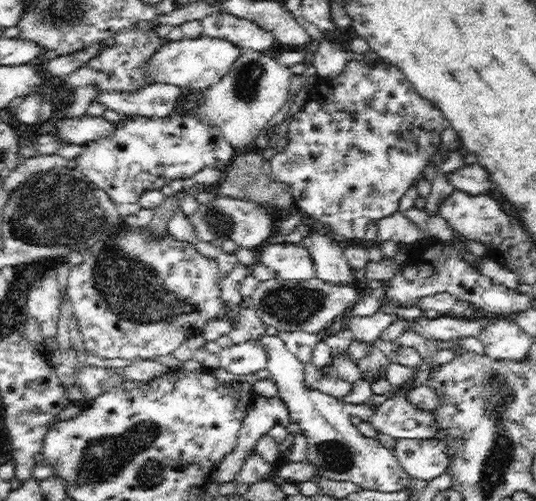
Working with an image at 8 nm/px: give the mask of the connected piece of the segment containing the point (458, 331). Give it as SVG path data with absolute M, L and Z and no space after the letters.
M441 316L437 318L421 317L406 324L404 333L412 333L430 342L450 341L464 336L477 336L480 328L488 322L488 317L483 319L459 319L454 316Z

